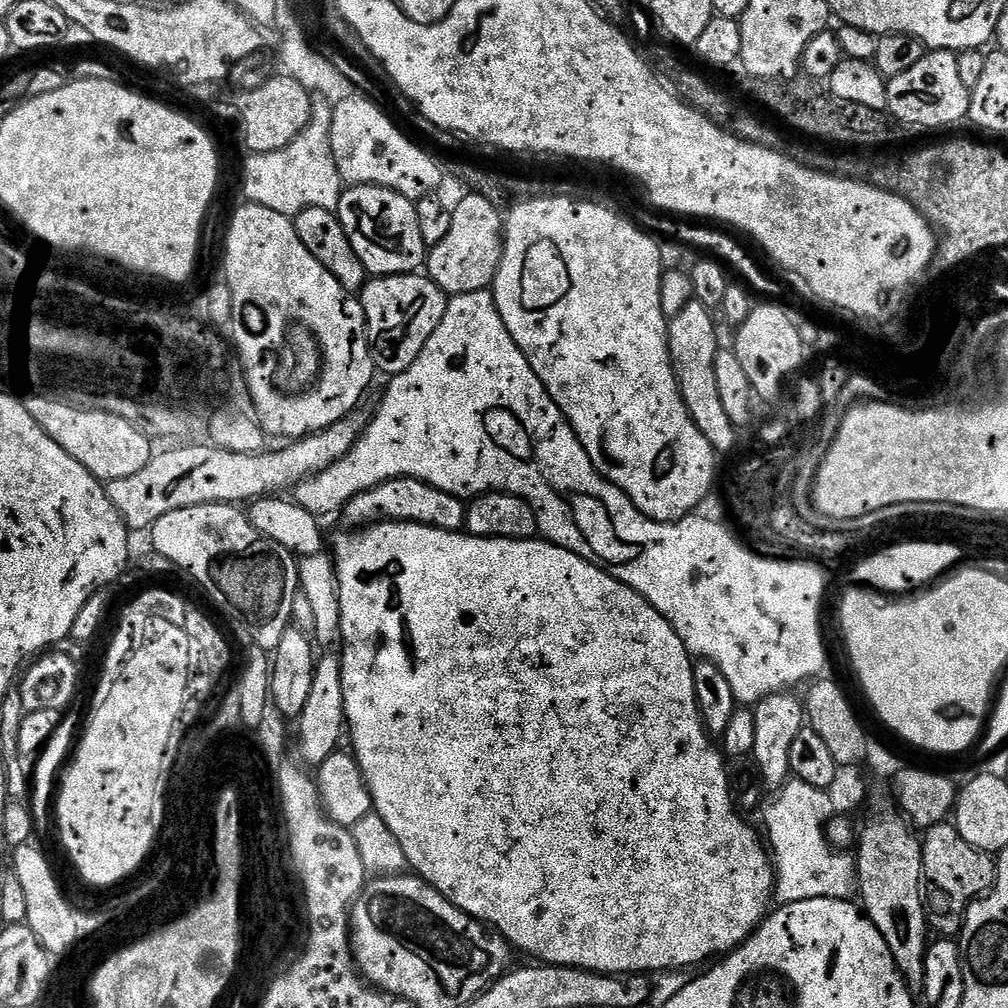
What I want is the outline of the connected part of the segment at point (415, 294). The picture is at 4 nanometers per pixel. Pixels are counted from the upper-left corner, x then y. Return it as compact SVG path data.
M424 274L369 279L360 289L358 299L364 307L364 321L368 324L368 349L372 351L372 363L388 378L414 366L414 358L422 354L422 346L426 346L430 334L438 330L438 322L442 322L449 302L444 291Z

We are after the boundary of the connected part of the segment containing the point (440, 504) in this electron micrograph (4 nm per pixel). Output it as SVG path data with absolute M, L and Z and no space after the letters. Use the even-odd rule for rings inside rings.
M398 478L387 480L379 484L377 488L358 494L348 503L343 516L348 524L402 520L405 524L428 524L431 528L458 532L466 524L466 504L461 497L450 494L446 490L438 490L421 480Z

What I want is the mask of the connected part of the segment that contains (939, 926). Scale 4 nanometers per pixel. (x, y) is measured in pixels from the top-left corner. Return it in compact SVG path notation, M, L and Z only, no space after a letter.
M952 822L933 824L927 829L923 833L920 849L924 871L924 919L933 933L944 938L959 937L968 907L988 893L996 880L996 860L989 853L970 846Z

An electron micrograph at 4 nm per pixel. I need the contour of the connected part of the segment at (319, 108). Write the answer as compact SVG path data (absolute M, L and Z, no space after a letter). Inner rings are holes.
M313 99L310 122L290 146L273 152L257 152L249 155L244 164L244 197L250 204L266 206L266 210L278 210L278 214L295 218L302 210L321 208L336 212L340 196L346 187L338 174L338 162L334 162L334 150L330 146L330 130L334 122L334 104L330 100Z

